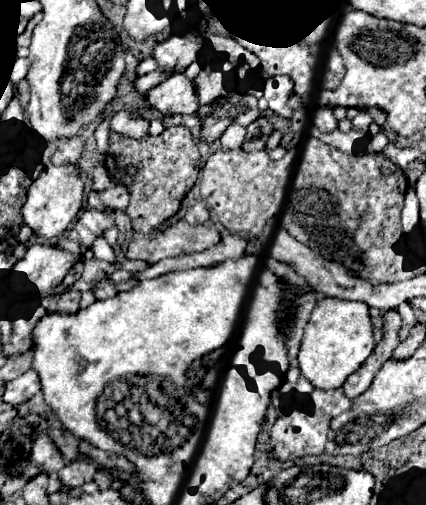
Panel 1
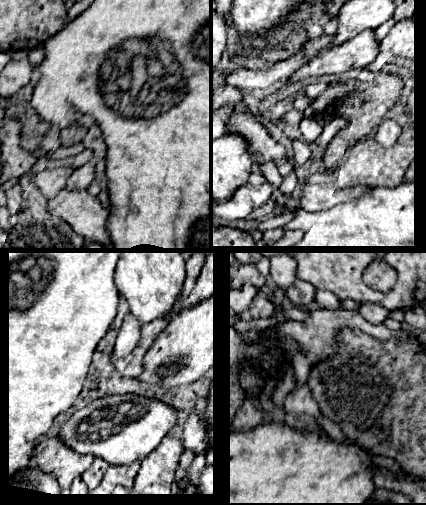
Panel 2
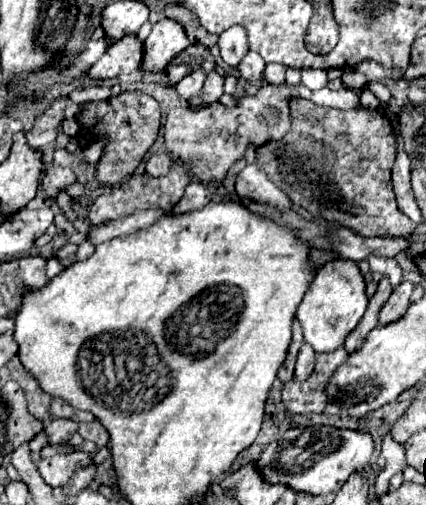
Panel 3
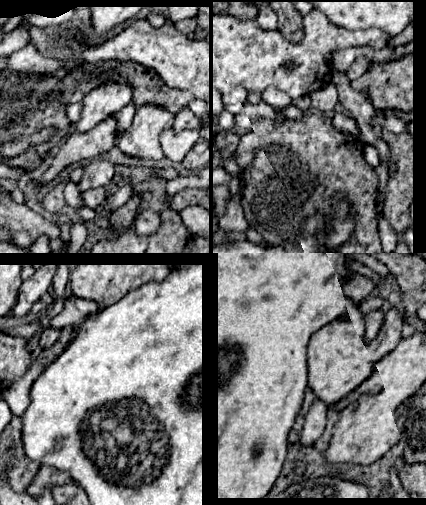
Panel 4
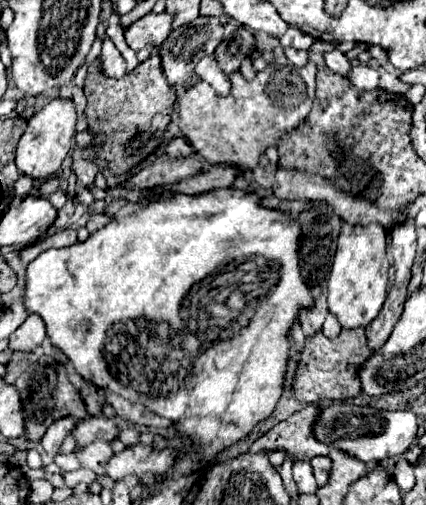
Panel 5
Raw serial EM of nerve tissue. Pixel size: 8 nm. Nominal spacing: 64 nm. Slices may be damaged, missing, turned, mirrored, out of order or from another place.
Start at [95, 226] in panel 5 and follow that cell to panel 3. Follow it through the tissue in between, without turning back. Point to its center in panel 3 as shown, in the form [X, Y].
[66, 255]

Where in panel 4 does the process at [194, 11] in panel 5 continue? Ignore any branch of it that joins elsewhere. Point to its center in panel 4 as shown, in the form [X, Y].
[141, 141]

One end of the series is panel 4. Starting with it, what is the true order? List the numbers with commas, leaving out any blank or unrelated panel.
4, 2, 3, 1, 5

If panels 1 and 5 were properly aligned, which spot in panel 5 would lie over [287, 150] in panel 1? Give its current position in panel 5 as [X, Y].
[260, 62]

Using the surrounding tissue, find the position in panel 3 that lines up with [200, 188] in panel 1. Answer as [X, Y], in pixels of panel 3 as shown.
[165, 143]

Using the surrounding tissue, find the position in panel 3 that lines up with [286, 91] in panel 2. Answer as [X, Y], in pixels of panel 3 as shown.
[58, 106]

